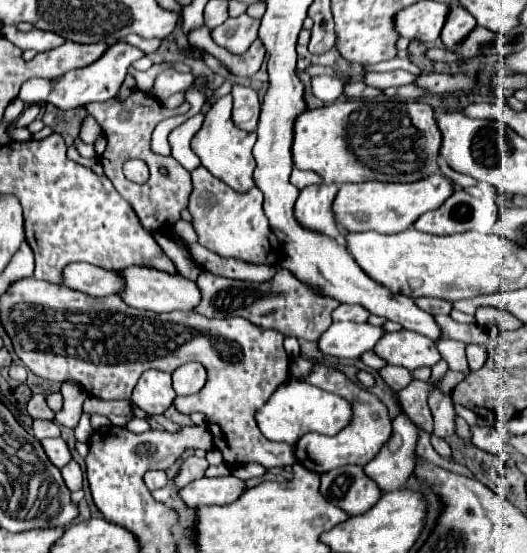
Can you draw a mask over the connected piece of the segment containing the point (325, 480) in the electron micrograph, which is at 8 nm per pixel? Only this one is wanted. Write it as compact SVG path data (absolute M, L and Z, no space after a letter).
M360 466L336 468L322 474L320 494L342 508L348 516L358 516L370 510L382 496L378 486L362 472Z

